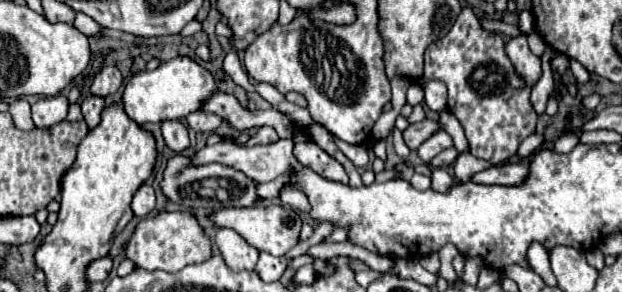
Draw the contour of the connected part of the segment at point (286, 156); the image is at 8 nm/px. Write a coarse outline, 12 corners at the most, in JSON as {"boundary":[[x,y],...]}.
{"boundary":[[293,140],[269,146],[219,142],[191,156],[193,166],[225,164],[259,184],[291,166]]}

